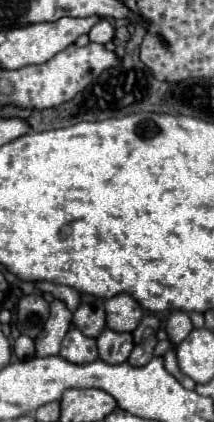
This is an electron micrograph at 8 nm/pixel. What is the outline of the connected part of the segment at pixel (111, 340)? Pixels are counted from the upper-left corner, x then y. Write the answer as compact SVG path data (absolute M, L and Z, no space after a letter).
M105 328L99 338L97 338L97 346L99 346L99 358L107 364L121 364L129 358L131 350L133 350L133 336L127 332L115 332Z

